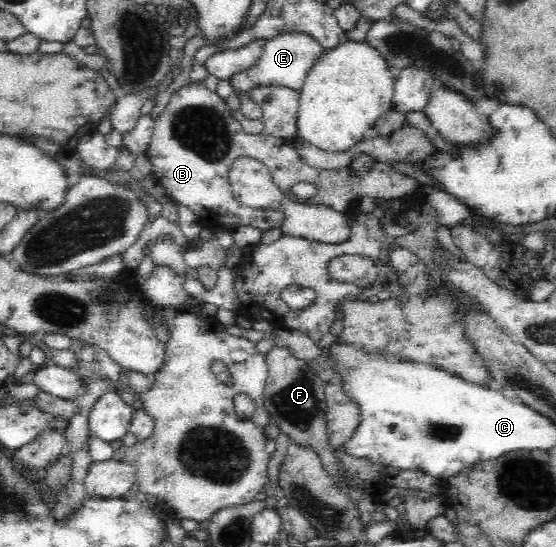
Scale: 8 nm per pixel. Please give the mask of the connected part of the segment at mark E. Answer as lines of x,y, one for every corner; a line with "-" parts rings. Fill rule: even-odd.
300,30
283,31
274,38
262,42
262,56
256,59
254,66
248,66
244,70
236,71
230,76
229,82
234,92
246,92
258,84
275,84
275,86
286,86
294,90
302,89
306,72
310,70
313,60
322,54
323,47
306,32

